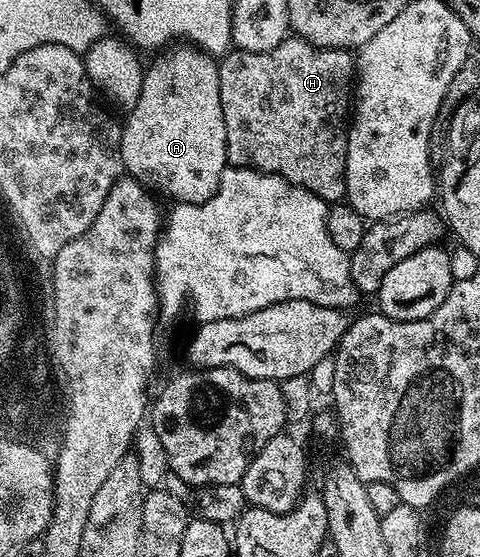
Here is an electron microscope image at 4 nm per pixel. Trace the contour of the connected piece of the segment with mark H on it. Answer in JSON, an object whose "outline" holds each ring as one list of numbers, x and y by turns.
{"outline":[[289,35,274,50,261,54,230,51,220,58,218,64,219,99,222,100,223,122,226,124,226,159,230,166,239,169,258,169,261,173,273,173,285,181,311,191,326,203,337,203,346,196,345,168,347,167,347,147,350,126,347,118,351,113,351,90,355,85,355,57,347,49,324,49,313,45,303,37]]}

